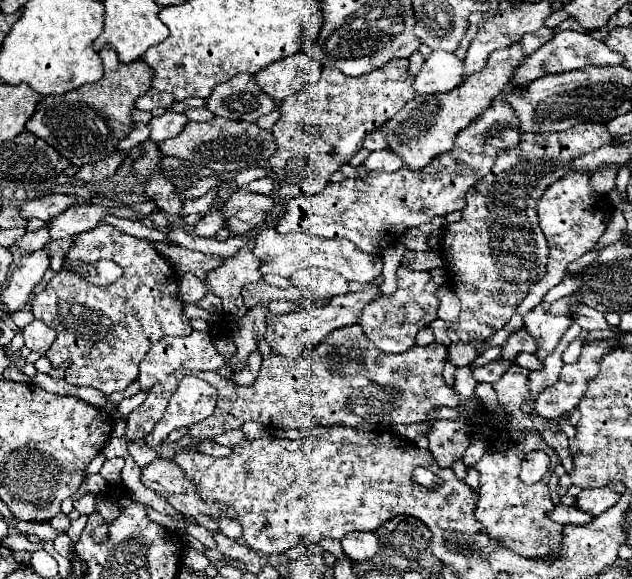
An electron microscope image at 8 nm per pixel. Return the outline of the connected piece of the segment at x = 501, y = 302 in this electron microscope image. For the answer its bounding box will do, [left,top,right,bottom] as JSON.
[441,123,613,355]

